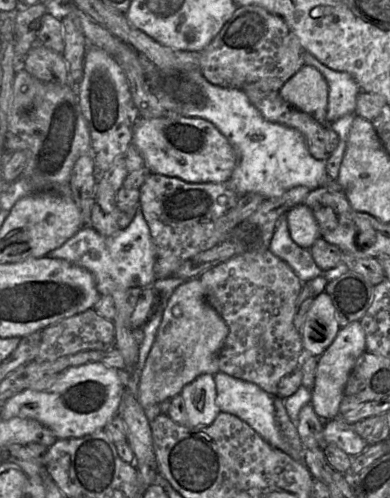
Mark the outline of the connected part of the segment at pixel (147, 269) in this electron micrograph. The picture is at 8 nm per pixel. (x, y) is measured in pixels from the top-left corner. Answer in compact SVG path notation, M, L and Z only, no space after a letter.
M141 209L137 211L127 228L120 229L112 236L103 236L94 228L85 225L63 245L52 250L46 256L63 259L87 269L93 275L100 295L112 296L116 290L153 286L158 294L158 303L154 314L160 311L159 319L162 319L165 306L173 291L186 281L186 279L175 276L156 280L154 270L156 248Z

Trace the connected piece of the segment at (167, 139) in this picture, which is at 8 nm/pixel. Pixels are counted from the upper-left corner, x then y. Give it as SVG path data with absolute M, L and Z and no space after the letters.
M166 114L158 118L140 117L132 144L144 158L151 173L180 178L191 183L225 182L237 165L235 149L210 121L199 117Z

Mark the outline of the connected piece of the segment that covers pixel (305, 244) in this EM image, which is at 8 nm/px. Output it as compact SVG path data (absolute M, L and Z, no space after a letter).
M304 203L292 207L286 218L290 236L298 246L309 249L320 238L319 225L312 210Z

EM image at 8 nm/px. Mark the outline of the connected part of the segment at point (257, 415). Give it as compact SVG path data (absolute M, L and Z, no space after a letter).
M220 371L213 376L216 385L216 404L220 411L237 416L246 422L271 446L288 454L295 461L304 464L303 446L299 450L293 447L279 429L275 417L274 396L265 392L256 384L234 378Z

